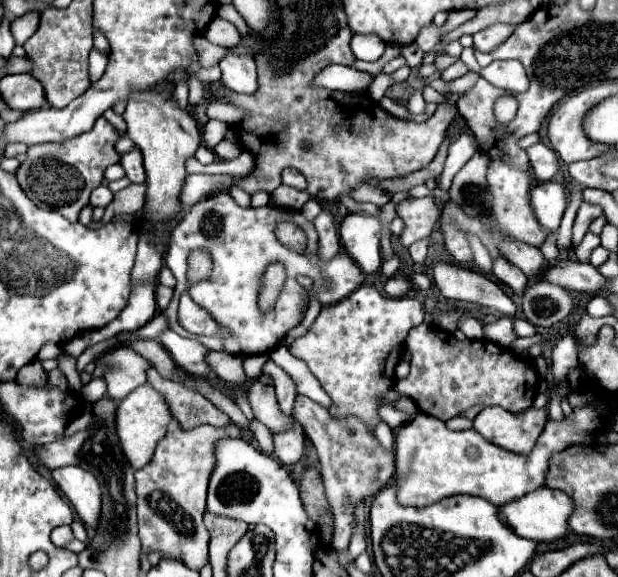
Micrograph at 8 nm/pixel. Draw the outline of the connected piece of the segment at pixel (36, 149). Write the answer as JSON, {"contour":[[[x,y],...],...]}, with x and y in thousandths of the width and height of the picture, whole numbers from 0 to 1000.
{"contour":[[[160,203],[147,227],[131,231],[102,248],[66,248],[50,251],[44,258],[44,279],[28,293],[28,314],[37,334],[63,359],[83,362],[108,376],[112,383],[125,383],[128,366],[144,352],[144,338],[167,314],[167,296],[196,279],[196,269],[186,262],[186,248],[196,241],[196,231]]]}

